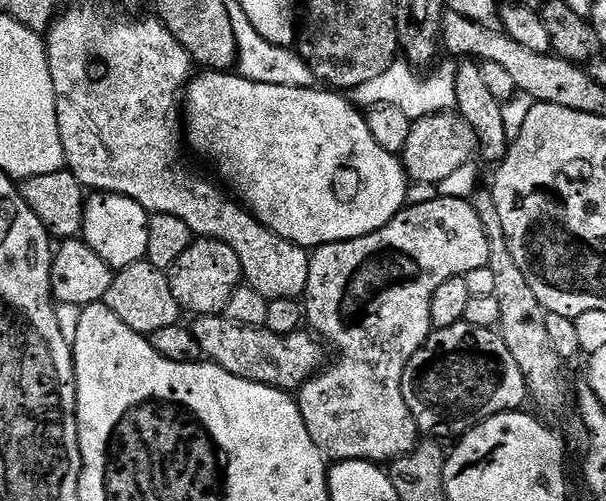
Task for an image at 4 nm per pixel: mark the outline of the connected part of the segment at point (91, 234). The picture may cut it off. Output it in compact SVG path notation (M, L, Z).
M93 192L84 202L82 240L111 270L125 269L147 258L146 243L150 243L149 216L141 205L134 203L134 199L117 193Z

